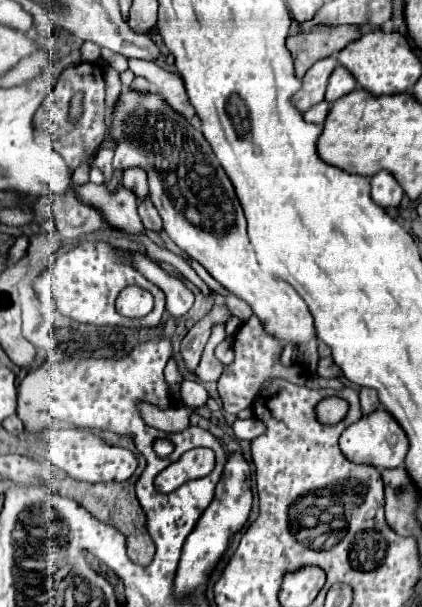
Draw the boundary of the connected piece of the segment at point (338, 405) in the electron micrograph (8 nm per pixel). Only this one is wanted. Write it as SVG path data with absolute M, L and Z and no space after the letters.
M324 398L316 404L316 420L320 424L335 425L346 416L348 409L348 402L344 398Z

